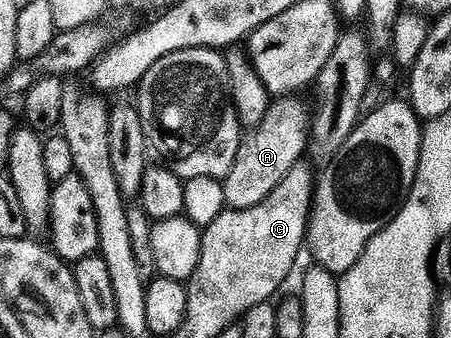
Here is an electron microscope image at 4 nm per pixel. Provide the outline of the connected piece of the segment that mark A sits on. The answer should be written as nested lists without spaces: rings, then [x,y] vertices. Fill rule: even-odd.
[[[280,97],[269,106],[266,117],[251,132],[252,135],[243,140],[238,149],[238,157],[234,161],[234,169],[230,169],[228,178],[223,180],[224,192],[228,207],[233,211],[250,209],[274,189],[301,162],[304,146],[310,143],[310,112],[300,97]]]

